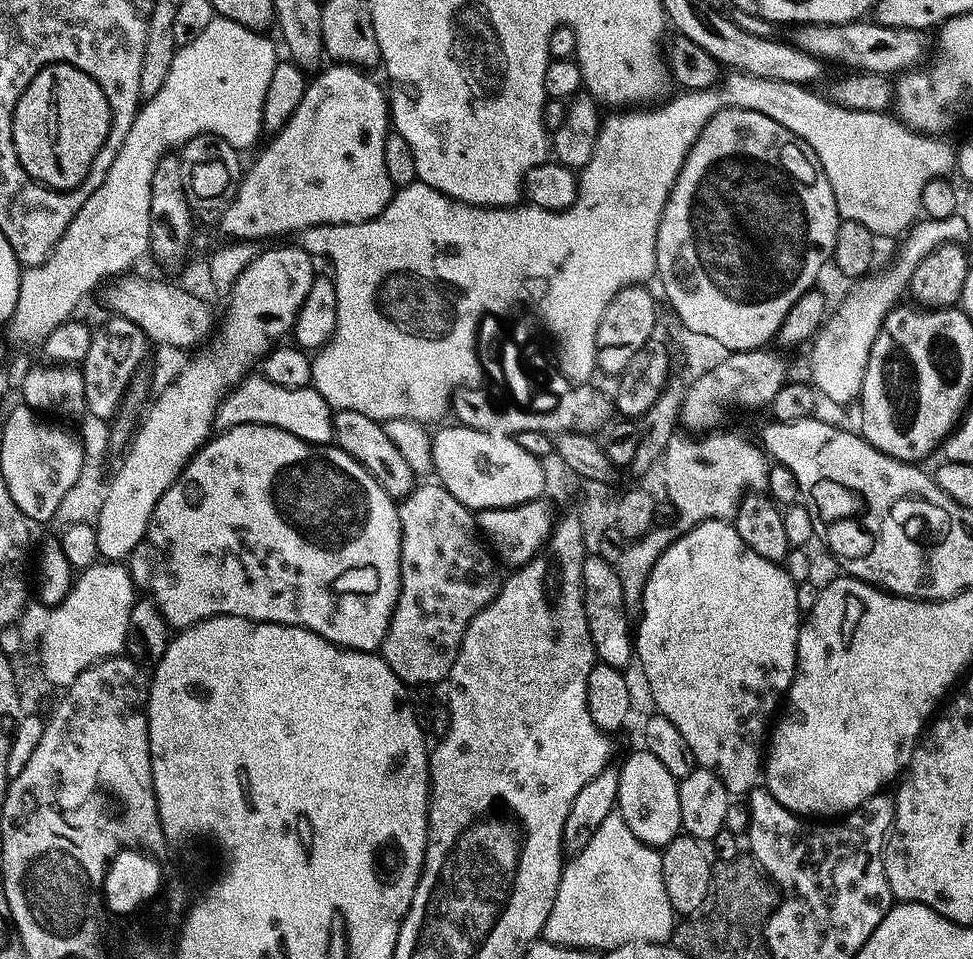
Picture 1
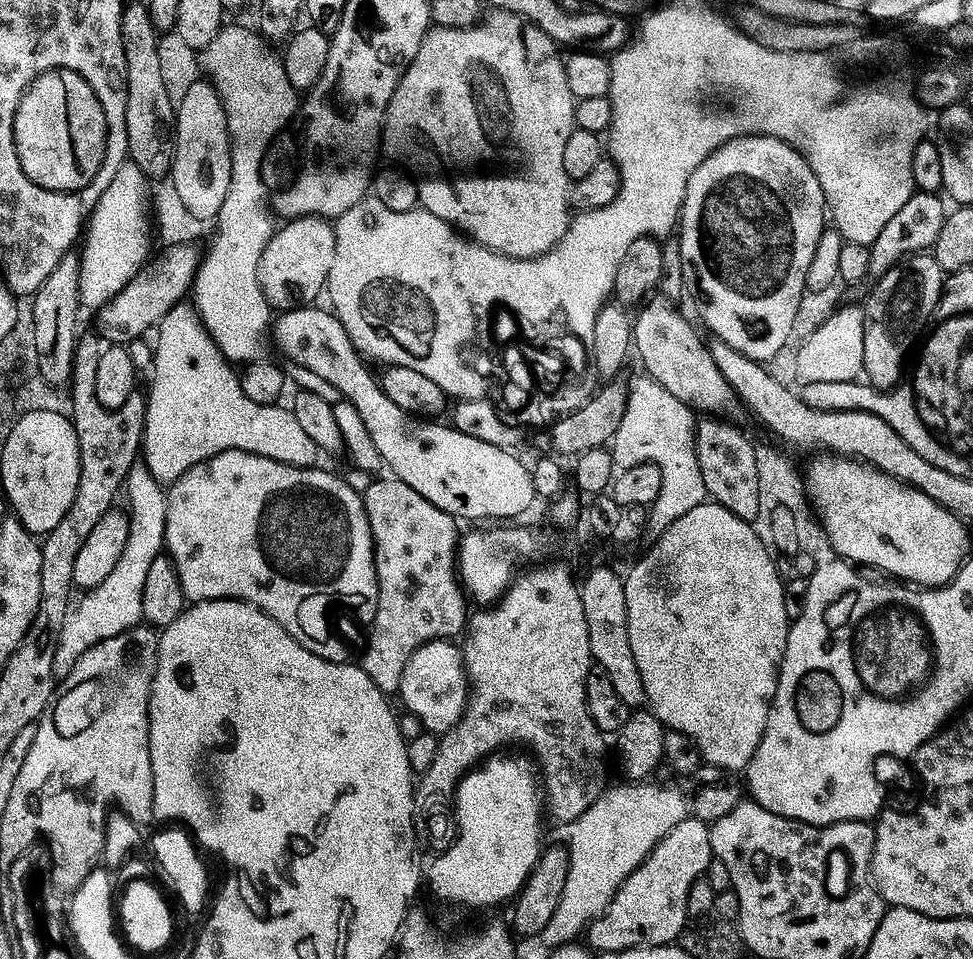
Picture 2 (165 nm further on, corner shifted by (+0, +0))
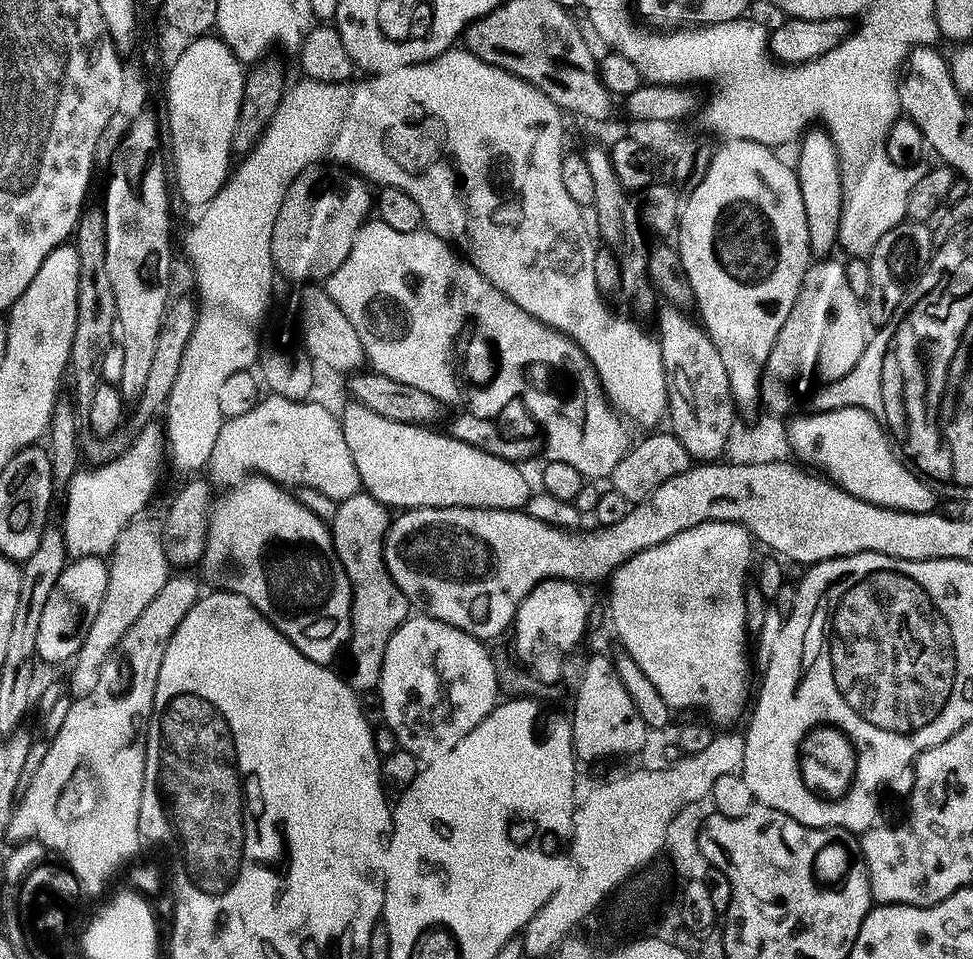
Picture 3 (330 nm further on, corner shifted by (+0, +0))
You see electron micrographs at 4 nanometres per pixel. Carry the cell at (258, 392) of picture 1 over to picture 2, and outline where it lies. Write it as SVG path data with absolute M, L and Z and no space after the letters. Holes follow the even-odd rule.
M191 303L174 306L174 310L170 310L170 314L166 314L166 318L160 321L159 332L160 337L154 340L152 393L146 396L148 413L144 416L142 445L143 463L155 480L171 486L190 470L194 470L194 466L223 452L249 452L295 468L314 468L321 463L320 448L302 430L292 410L274 404L262 406L246 398L237 369L224 357L212 335L204 329L204 322Z

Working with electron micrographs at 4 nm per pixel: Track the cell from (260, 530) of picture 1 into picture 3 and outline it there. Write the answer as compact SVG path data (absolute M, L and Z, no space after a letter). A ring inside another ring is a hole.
M253 476L244 481L243 484L233 487L229 496L219 497L212 515L212 530L208 535L208 552L204 556L202 565L203 579L213 585L213 589L222 592L233 592L236 596L241 596L249 600L263 616L271 620L272 625L291 642L299 652L310 662L325 666L335 665L336 655L340 652L340 647L347 645L352 638L352 583L346 574L344 564L336 552L336 540L332 536L332 529L322 518L315 516L299 499L296 500L289 489L267 480L264 476Z

